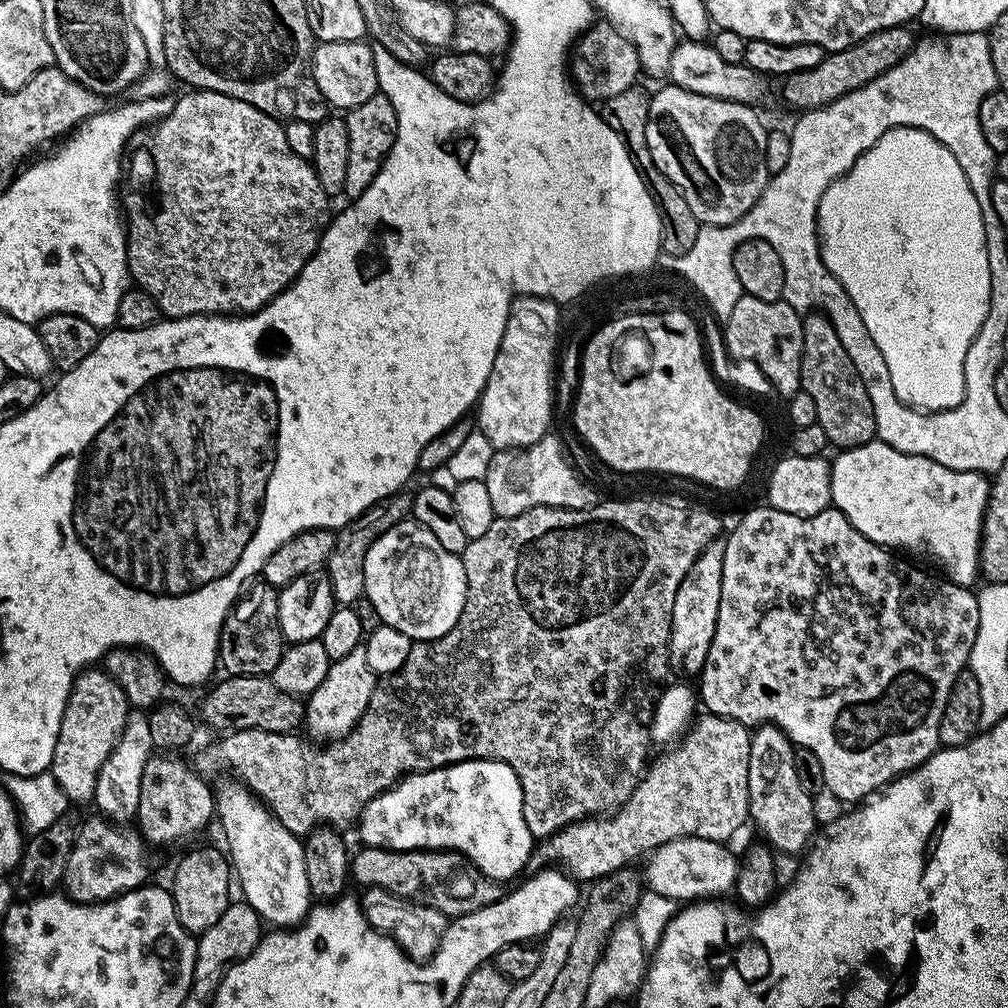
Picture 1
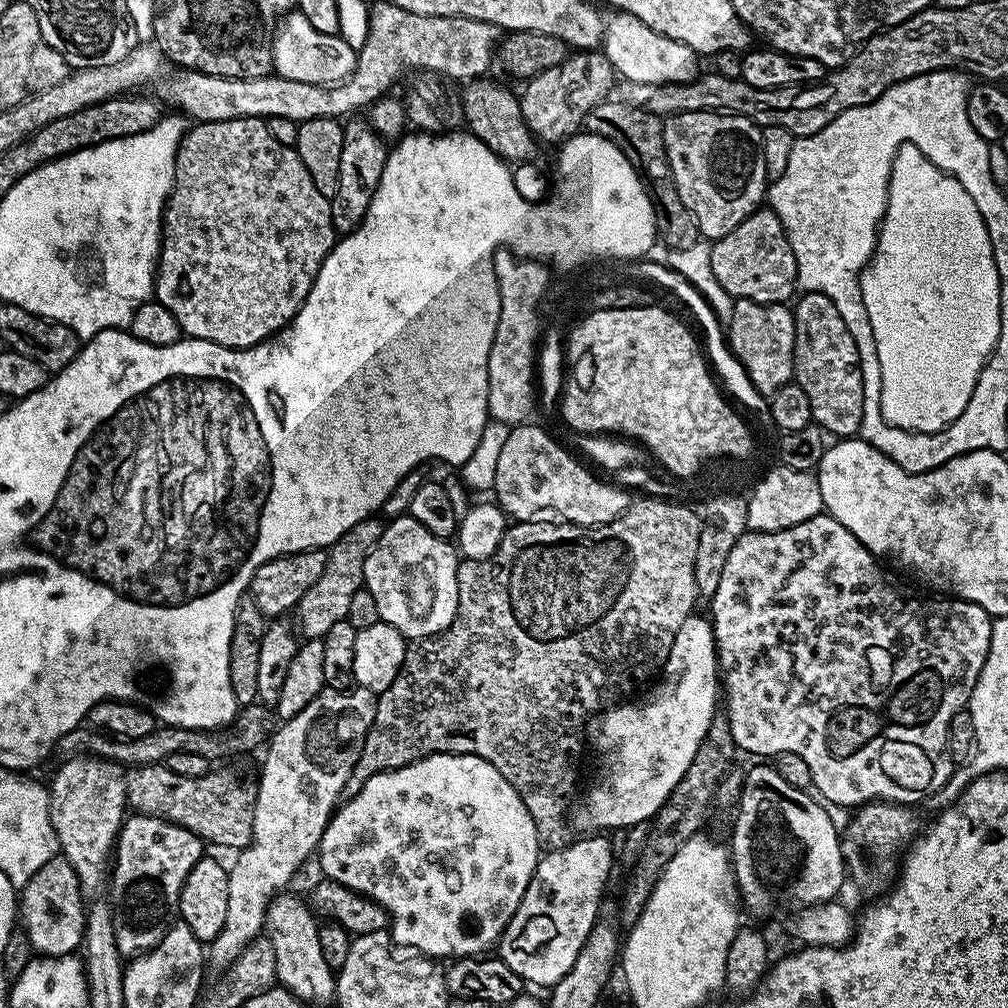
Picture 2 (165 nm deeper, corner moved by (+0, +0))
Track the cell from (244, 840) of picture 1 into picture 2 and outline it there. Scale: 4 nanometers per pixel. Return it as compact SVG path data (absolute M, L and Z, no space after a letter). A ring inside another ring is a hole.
M277 894L272 899L266 921L266 935L274 946L277 981L289 992L293 992L298 1000L303 1000L309 1005L331 1005L336 995L336 978L334 969L326 966L326 957L322 954L317 917L305 901L304 905L298 897L288 895Z

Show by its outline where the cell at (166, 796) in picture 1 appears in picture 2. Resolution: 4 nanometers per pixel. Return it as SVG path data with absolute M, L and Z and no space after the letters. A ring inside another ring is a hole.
M132 814L120 825L120 835L114 843L114 863L110 868L110 884L112 880L110 903L116 948L120 951L121 957L135 958L149 952L162 942L169 928L177 923L182 886L190 870L194 870L194 866L205 852L205 841L199 836L174 822L163 820L160 816Z

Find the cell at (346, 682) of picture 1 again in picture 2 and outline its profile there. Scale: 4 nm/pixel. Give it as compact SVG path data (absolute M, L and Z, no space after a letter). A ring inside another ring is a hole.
M359 686L347 692L325 690L306 710L273 731L260 768L260 785L254 788L252 843L235 853L236 861L228 868L226 922L206 948L211 967L227 970L244 947L265 931L272 899L287 889L284 887L295 878L304 859L319 849L322 834L364 749L376 701L373 692Z

